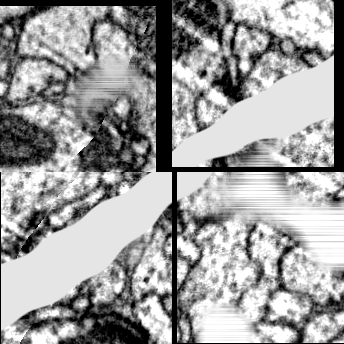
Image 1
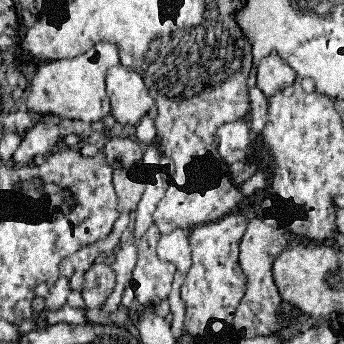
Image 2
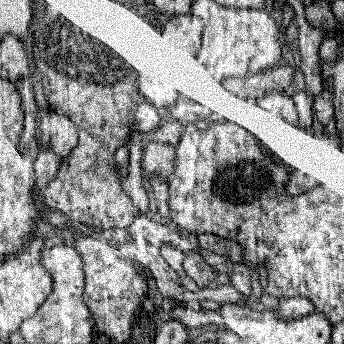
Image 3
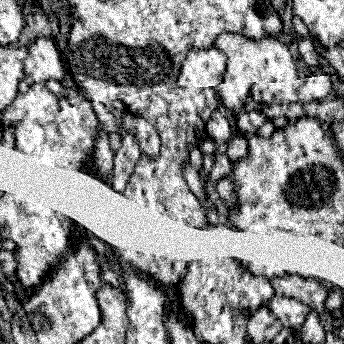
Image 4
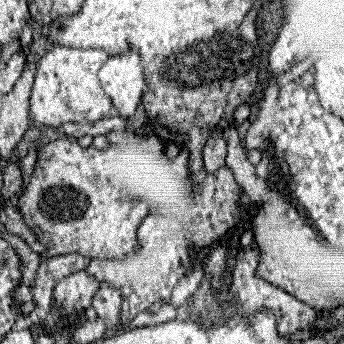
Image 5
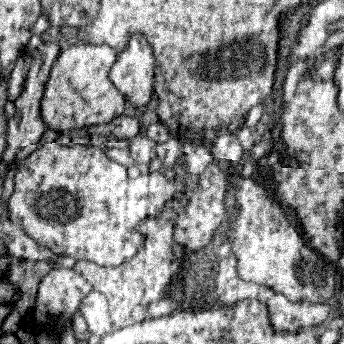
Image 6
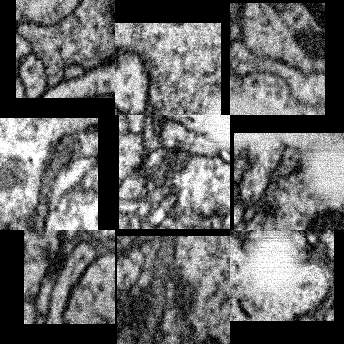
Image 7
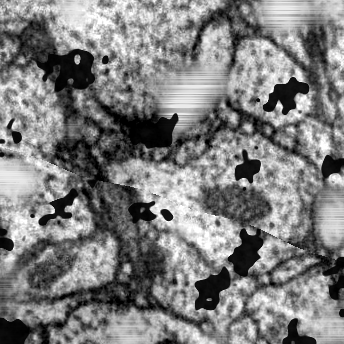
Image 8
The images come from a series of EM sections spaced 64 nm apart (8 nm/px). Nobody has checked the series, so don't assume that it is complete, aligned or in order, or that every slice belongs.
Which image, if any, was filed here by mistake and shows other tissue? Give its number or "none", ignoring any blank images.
none

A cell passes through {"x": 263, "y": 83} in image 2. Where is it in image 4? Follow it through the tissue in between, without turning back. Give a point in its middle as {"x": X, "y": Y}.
{"x": 45, "y": 64}

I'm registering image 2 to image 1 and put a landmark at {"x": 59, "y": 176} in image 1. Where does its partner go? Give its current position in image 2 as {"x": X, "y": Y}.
{"x": 62, "y": 238}

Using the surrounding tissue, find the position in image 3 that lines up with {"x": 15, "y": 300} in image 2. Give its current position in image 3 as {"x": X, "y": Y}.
{"x": 284, "y": 276}

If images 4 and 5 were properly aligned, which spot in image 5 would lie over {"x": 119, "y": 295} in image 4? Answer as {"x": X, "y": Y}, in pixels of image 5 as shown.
{"x": 244, "y": 247}

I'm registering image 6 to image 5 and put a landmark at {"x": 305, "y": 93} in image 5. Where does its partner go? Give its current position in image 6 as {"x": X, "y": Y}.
{"x": 319, "y": 94}

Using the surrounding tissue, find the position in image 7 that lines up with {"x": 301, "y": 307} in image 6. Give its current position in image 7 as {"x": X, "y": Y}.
{"x": 315, "y": 83}

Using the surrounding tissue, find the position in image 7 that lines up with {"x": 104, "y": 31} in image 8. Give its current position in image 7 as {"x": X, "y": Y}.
{"x": 0, "y": 156}

